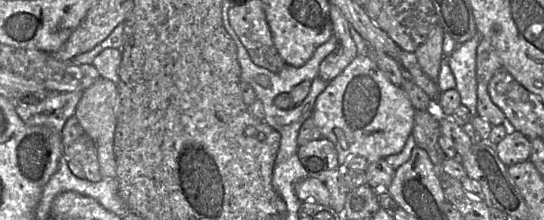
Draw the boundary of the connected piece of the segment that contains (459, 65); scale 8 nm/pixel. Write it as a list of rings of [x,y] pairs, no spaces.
[[[480,34],[469,41],[456,44],[453,52],[448,56],[447,62],[456,79],[456,89],[461,96],[461,104],[465,105],[472,116],[477,112],[477,77],[476,77],[476,51],[480,42]]]

